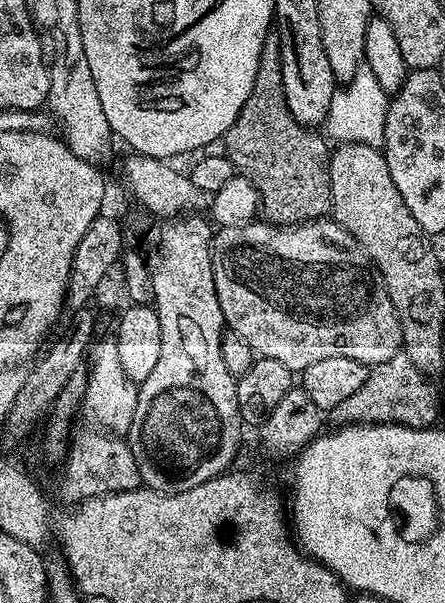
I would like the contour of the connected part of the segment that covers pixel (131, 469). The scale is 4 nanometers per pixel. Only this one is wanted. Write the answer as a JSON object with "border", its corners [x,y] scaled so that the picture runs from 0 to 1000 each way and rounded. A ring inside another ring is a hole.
{"border":[[[229,713],[211,715],[171,715],[146,751],[151,771],[142,776],[142,798],[133,803],[133,816],[160,839],[180,836],[184,829],[207,829],[211,823],[238,823],[252,816],[299,816],[317,803],[308,760],[299,760],[283,728]]]}

